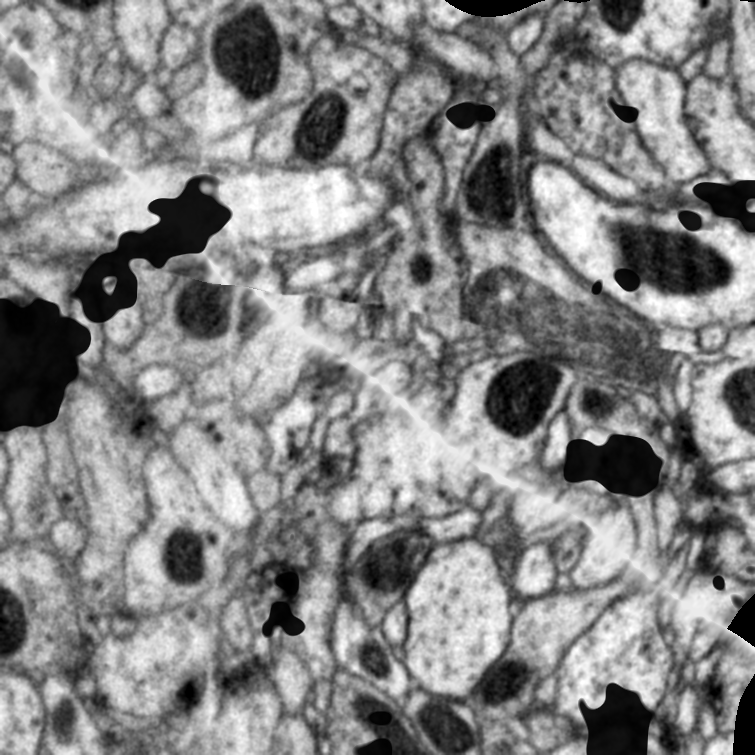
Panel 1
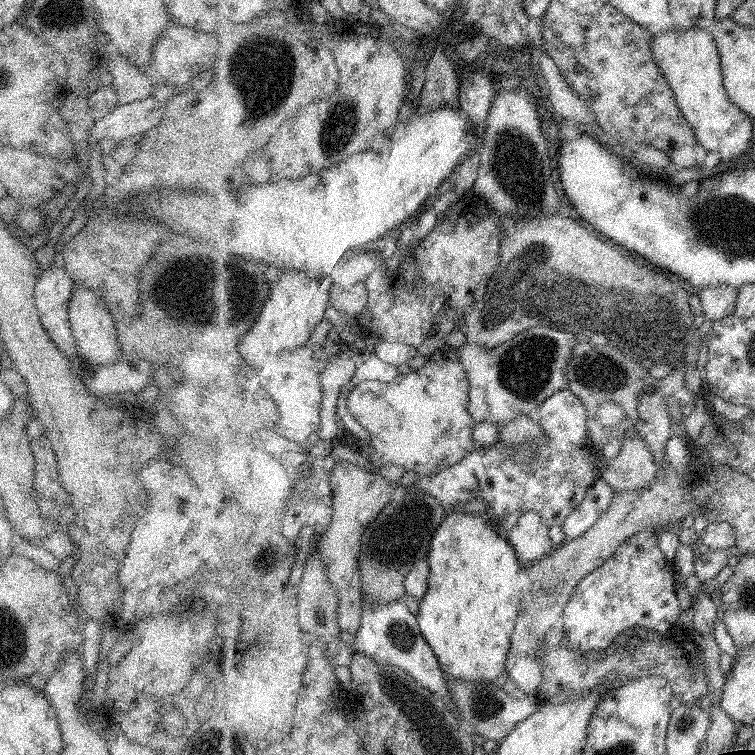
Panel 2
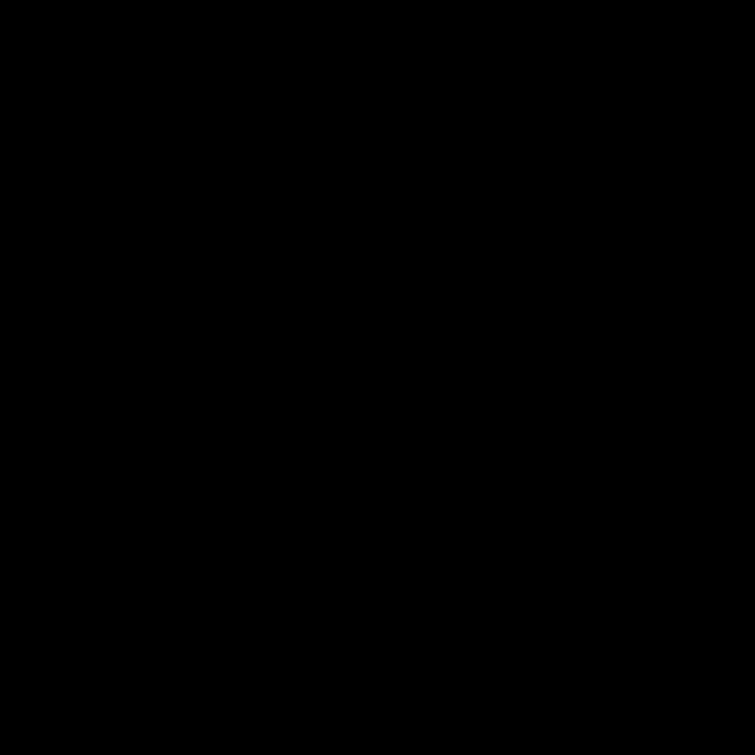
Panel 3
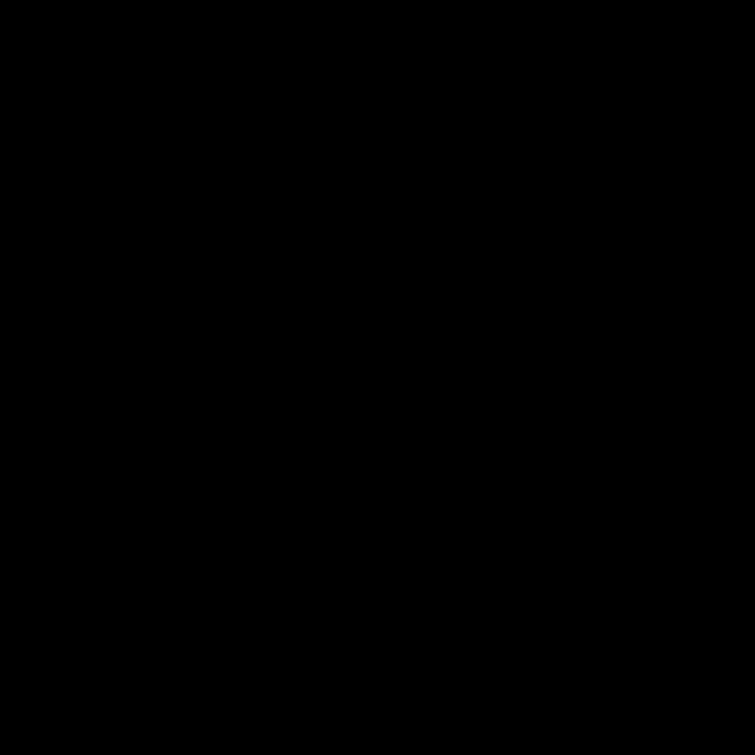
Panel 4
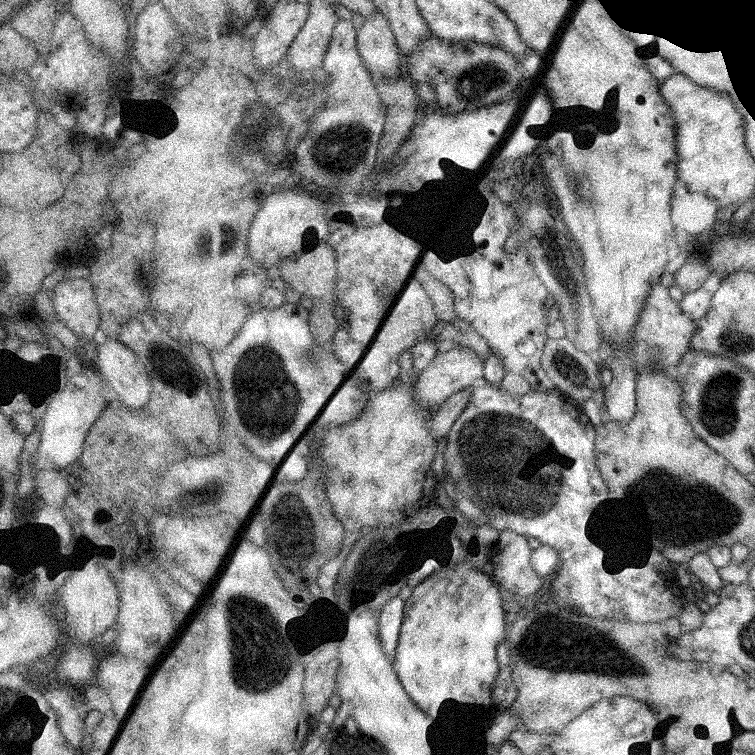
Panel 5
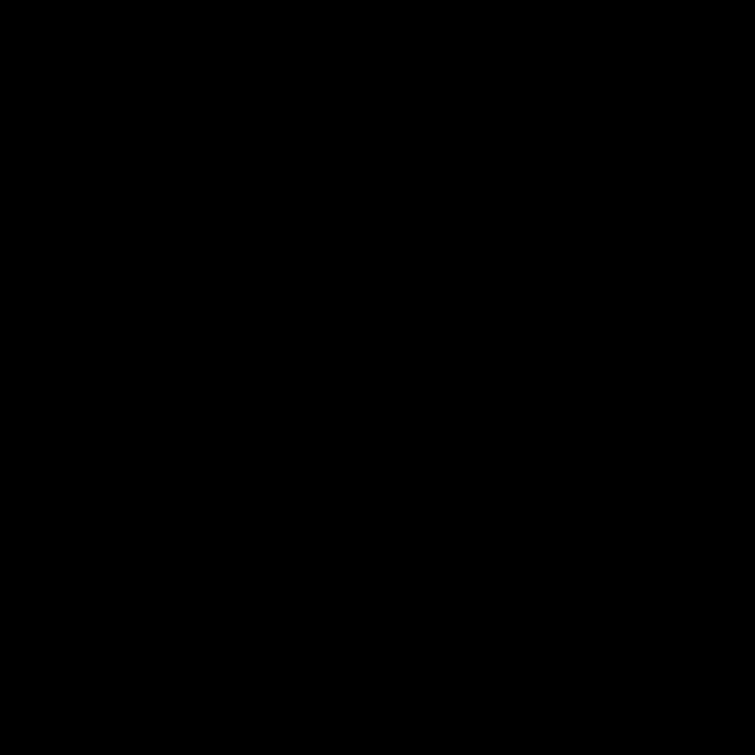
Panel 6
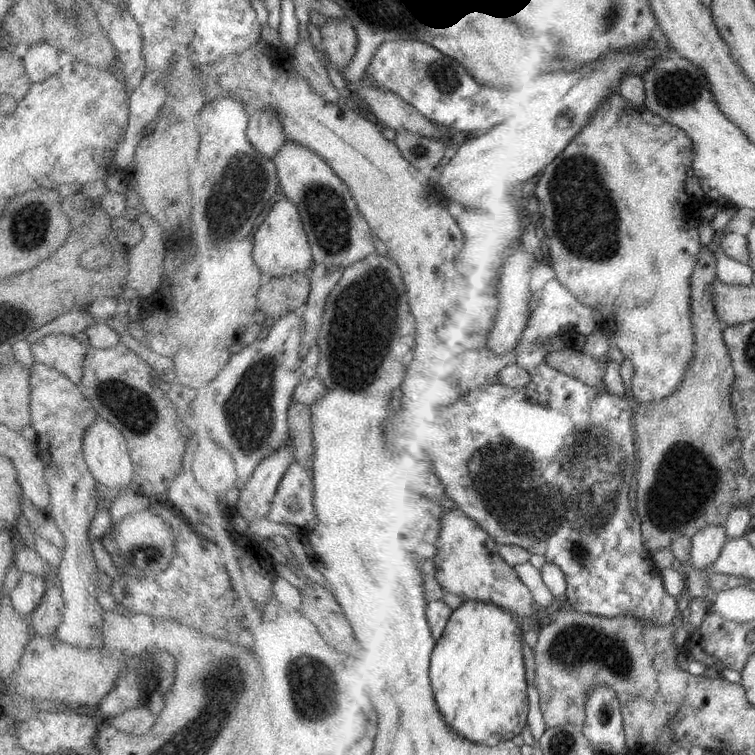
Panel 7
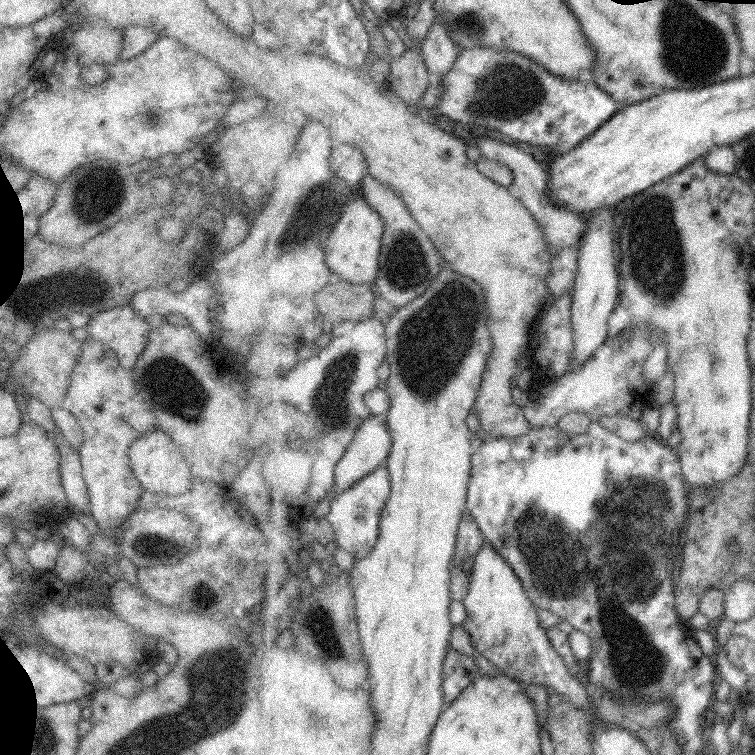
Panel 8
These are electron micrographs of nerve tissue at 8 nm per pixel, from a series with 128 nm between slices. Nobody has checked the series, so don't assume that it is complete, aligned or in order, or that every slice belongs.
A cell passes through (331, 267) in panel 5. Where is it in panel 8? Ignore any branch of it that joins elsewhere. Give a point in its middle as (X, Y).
(342, 301)

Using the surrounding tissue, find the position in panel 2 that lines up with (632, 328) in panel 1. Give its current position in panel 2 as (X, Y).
(670, 295)

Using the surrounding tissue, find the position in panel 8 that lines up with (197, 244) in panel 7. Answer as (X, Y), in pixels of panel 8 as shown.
(269, 238)

